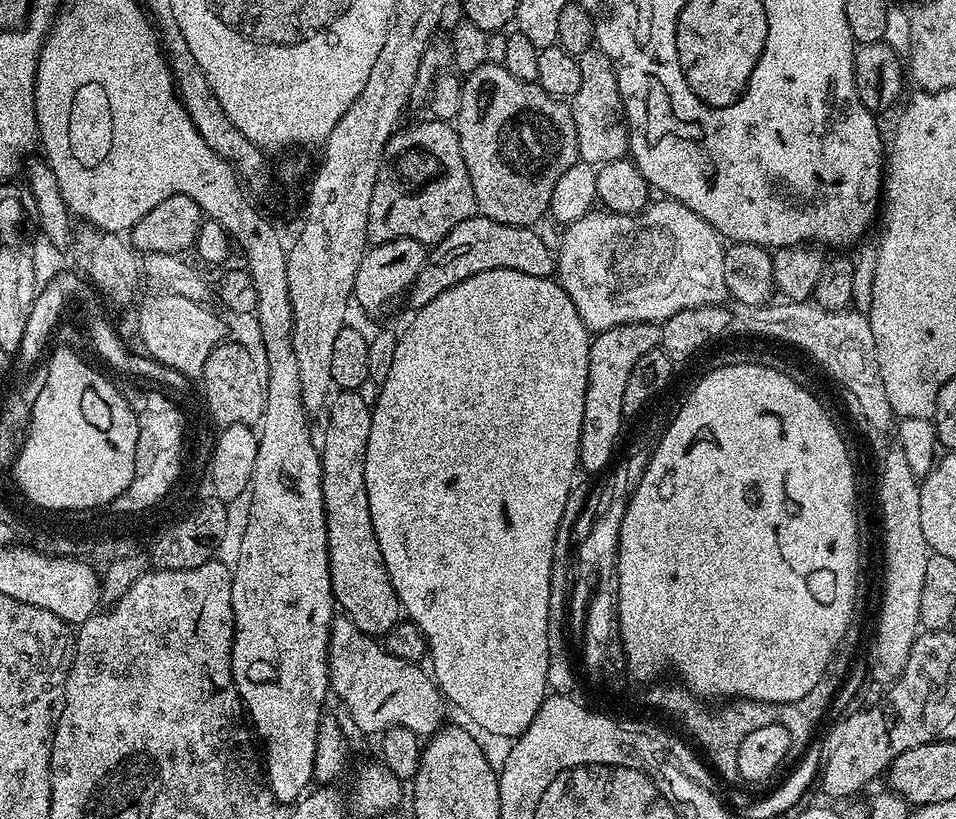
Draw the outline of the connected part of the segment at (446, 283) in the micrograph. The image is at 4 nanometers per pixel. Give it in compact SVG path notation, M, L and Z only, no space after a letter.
M479 214L466 218L466 222L458 222L458 226L454 226L454 230L450 230L450 234L446 234L446 238L439 240L429 251L428 260L406 300L413 304L413 309L425 308L438 298L438 294L450 290L458 282L490 270L518 270L522 274L551 277L556 271L556 258L553 249L544 245L536 230L523 224L494 222Z

